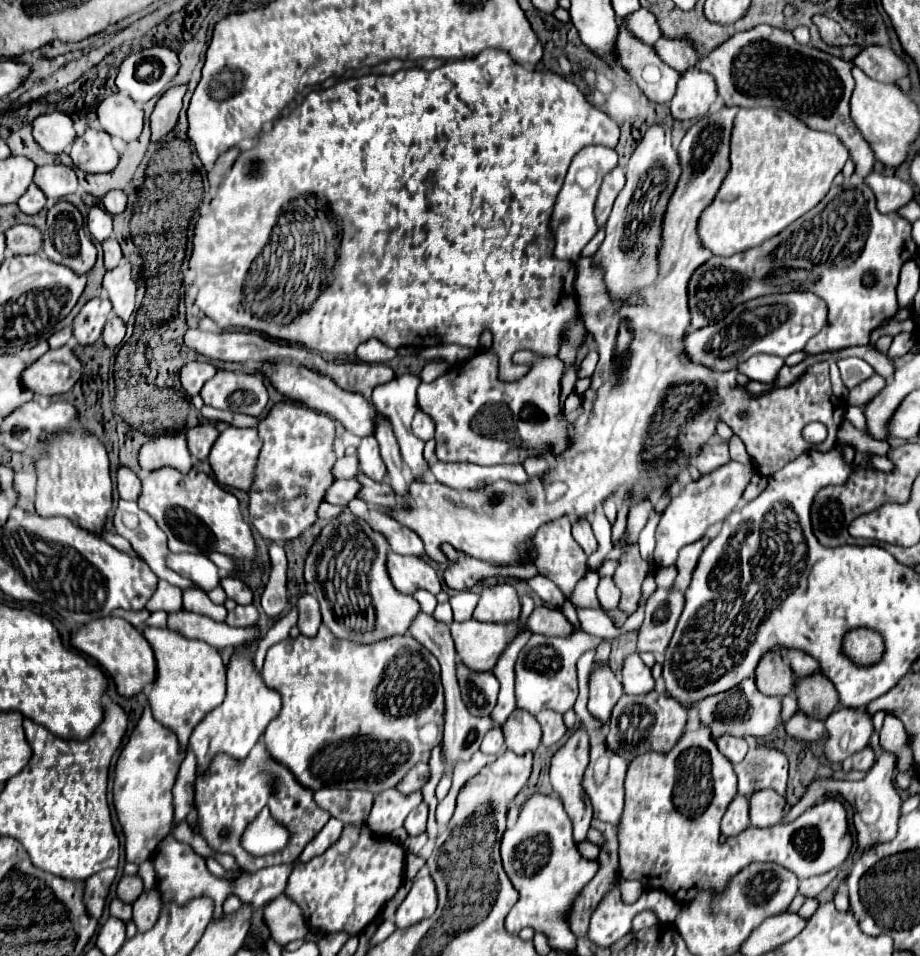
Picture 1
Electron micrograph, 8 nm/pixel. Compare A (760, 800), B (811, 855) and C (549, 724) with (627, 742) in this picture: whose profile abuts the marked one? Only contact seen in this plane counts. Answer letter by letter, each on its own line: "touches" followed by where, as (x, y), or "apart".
A: apart
B: touches (659, 751)
C: apart

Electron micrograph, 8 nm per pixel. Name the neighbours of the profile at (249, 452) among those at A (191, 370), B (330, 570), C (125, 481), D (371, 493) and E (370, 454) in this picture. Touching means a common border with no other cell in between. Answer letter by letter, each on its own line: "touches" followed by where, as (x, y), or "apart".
A: apart
B: apart
C: apart
D: apart
E: apart

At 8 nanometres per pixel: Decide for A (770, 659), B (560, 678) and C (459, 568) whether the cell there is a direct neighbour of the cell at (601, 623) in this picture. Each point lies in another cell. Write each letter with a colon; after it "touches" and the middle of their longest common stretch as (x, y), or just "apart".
A: apart
B: touches (591, 634)
C: apart

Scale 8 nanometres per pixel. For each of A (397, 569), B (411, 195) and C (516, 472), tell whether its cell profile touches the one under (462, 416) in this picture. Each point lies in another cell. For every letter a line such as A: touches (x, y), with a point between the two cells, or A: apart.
A: apart
B: touches (498, 369)
C: touches (476, 463)

